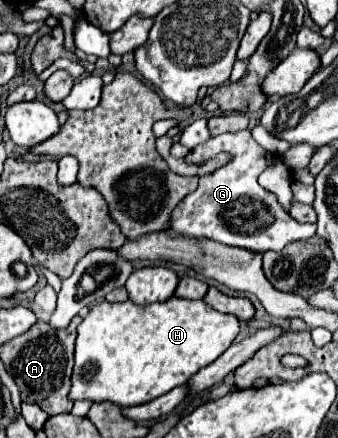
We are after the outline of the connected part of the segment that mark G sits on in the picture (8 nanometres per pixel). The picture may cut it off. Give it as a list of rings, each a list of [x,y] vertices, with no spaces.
[[[248,129],[210,137],[208,141],[190,149],[190,153],[186,155],[186,163],[204,165],[204,161],[212,161],[212,157],[220,155],[220,151],[230,153],[230,161],[208,175],[200,175],[198,189],[186,195],[180,205],[176,205],[176,209],[172,211],[172,231],[188,237],[208,237],[224,245],[244,247],[262,253],[270,249],[280,251],[284,245],[300,239],[310,239],[316,233],[314,223],[298,223],[290,217],[288,211],[284,211],[276,197],[268,193],[268,189],[260,187],[258,175],[268,169],[268,165],[274,165],[278,157],[262,149],[252,139]]]

